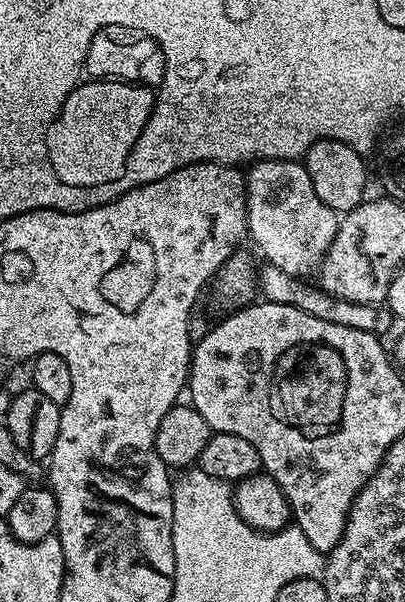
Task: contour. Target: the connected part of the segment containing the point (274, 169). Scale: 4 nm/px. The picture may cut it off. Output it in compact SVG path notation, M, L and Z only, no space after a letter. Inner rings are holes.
M257 159L253 167L247 171L245 180L245 204L247 205L248 238L253 239L255 246L261 250L261 259L275 265L289 275L309 277L321 265L321 258L327 253L331 241L335 241L335 233L339 222L338 212L332 211L315 193L315 185L311 185L311 177L307 173L304 162L291 159Z

